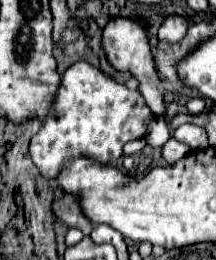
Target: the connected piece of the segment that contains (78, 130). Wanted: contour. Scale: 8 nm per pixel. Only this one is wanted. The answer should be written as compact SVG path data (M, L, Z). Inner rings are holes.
M78 61L62 73L60 87L42 129L30 141L32 161L46 179L54 179L68 157L88 155L102 163L114 163L122 157L124 143L144 137L152 117L154 113L136 89L106 77L86 61Z

